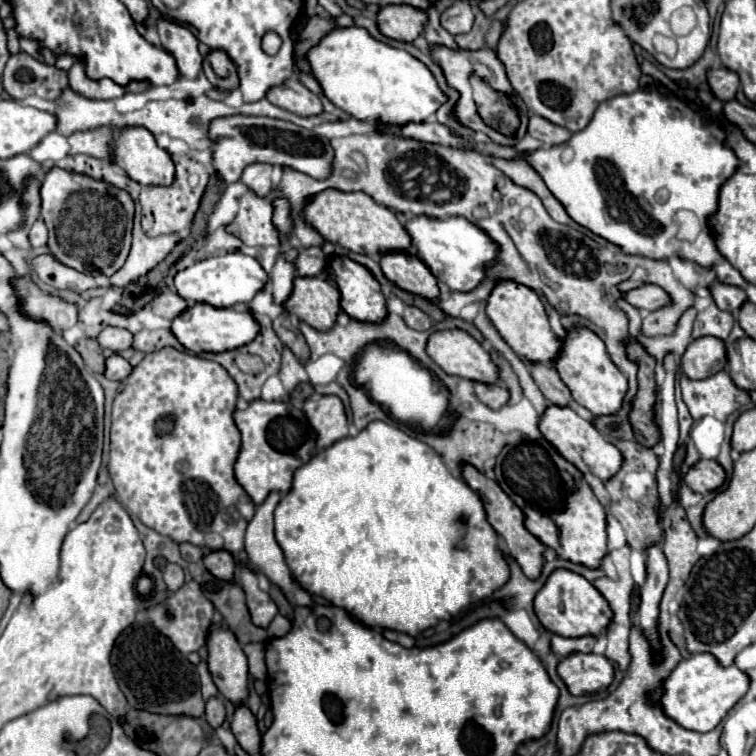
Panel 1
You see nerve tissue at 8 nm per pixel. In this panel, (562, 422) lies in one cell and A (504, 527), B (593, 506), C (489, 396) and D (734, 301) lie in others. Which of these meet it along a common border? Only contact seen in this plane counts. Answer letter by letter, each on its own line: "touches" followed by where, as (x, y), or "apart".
A: apart
B: touches (562, 456)
C: apart
D: apart

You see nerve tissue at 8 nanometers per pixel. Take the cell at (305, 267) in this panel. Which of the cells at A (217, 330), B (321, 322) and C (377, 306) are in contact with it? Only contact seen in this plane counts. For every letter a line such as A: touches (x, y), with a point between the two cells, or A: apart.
A: apart
B: touches (310, 276)
C: touches (326, 266)

